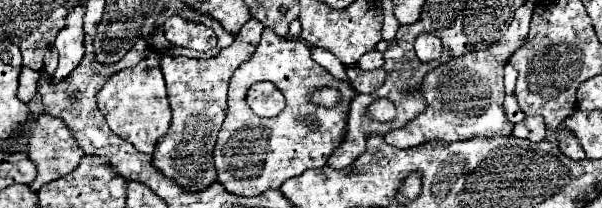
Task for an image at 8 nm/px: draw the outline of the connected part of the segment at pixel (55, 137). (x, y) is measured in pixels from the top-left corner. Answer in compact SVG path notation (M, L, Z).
M41 114L33 120L33 126L27 134L27 140L29 140L29 158L37 166L37 176L29 184L29 188L33 192L37 192L43 184L49 184L49 182L69 174L69 172L73 172L79 166L81 158L85 156L85 152L77 146L75 138L73 138L73 132L65 126L65 122L59 120L59 118L47 116L47 114Z

